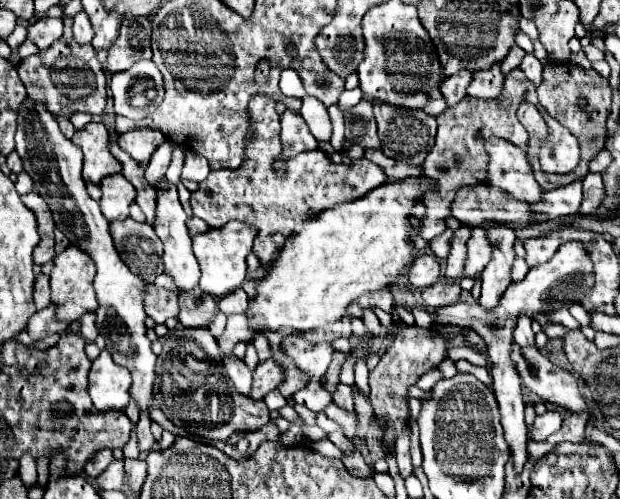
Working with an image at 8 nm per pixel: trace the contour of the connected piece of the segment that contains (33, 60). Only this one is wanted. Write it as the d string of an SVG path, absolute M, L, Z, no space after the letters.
M64 17L64 35L50 45L46 51L38 51L26 57L18 65L18 75L28 89L32 101L44 101L48 111L54 115L70 117L72 113L84 111L90 115L102 115L106 107L106 77L96 57L92 57L90 45L78 45L72 37L72 17Z

